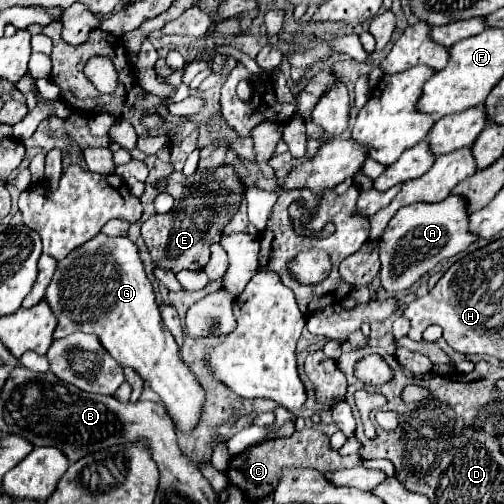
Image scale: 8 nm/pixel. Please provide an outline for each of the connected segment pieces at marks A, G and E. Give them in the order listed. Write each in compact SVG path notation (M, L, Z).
M449 195L441 203L411 203L401 207L387 223L381 241L381 285L391 291L403 291L411 287L421 275L431 271L439 261L449 259L465 251L473 241L475 233L469 231L469 201L461 195Z
M99 233L57 263L45 299L59 319L55 339L75 331L97 335L101 345L121 367L137 371L161 397L167 415L183 435L195 431L205 405L205 389L183 361L175 337L167 333L163 319L159 317L153 287L143 271L135 243L127 237L107 237L105 233Z
M231 165L217 169L197 169L185 177L181 171L173 171L169 177L159 179L161 191L175 199L175 207L169 213L153 215L141 225L141 237L149 247L149 253L157 267L179 273L181 269L199 271L209 261L209 247L221 241L223 229L237 213L239 201L245 197L245 183Z

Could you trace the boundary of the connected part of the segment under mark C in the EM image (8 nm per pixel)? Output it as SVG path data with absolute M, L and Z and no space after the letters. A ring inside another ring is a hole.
M305 429L305 431L295 431L289 441L261 441L249 449L245 449L243 453L239 455L233 455L229 465L227 465L227 479L233 487L237 487L245 499L249 503L257 503L257 501L263 501L265 497L273 495L277 485L279 485L279 479L281 479L281 473L283 469L317 469L321 473L333 473L333 471L339 471L339 469L349 469L349 467L357 467L361 465L361 457L359 455L347 455L347 457L341 457L337 451L333 451L329 447L329 437L325 437L321 431L315 431L315 429Z

